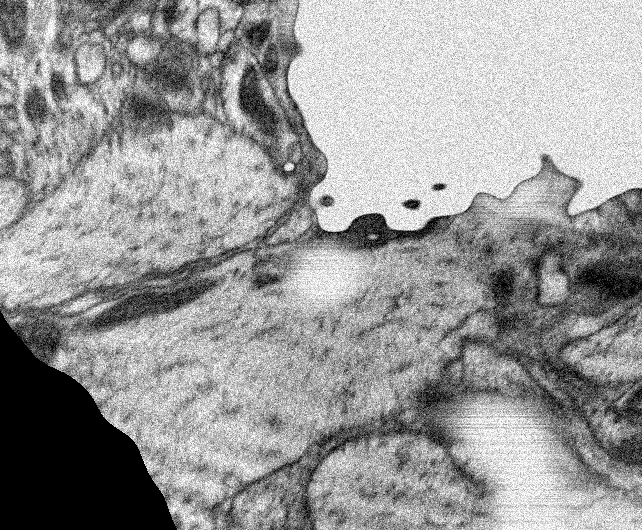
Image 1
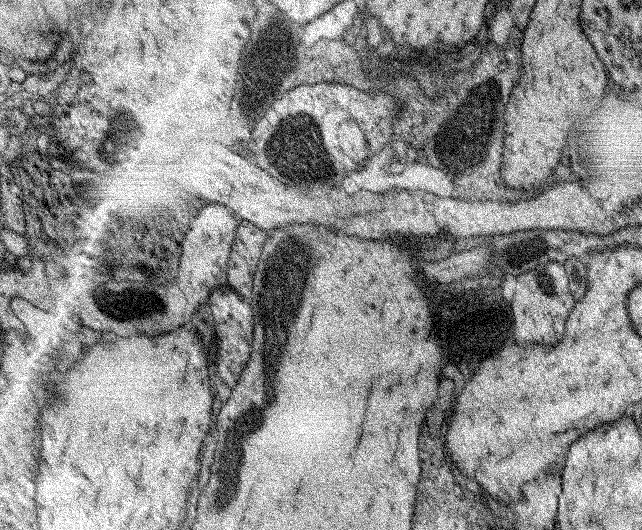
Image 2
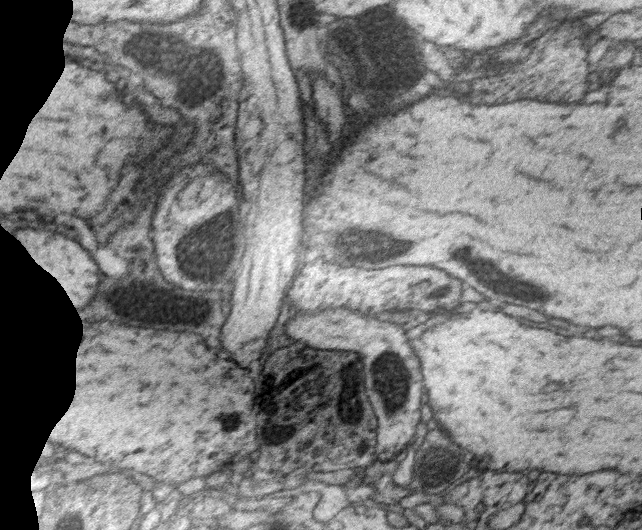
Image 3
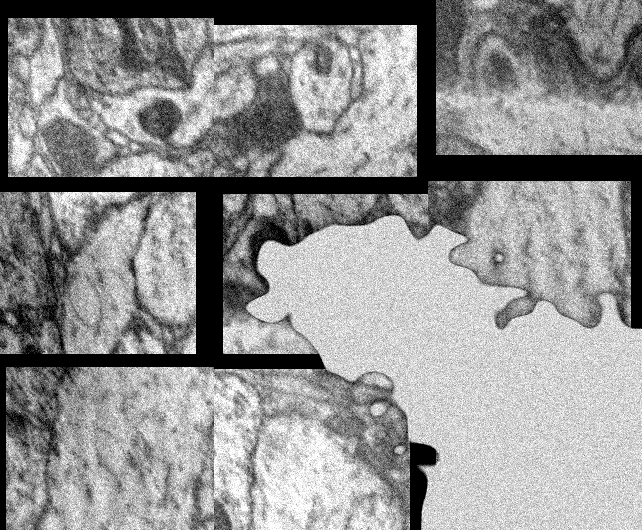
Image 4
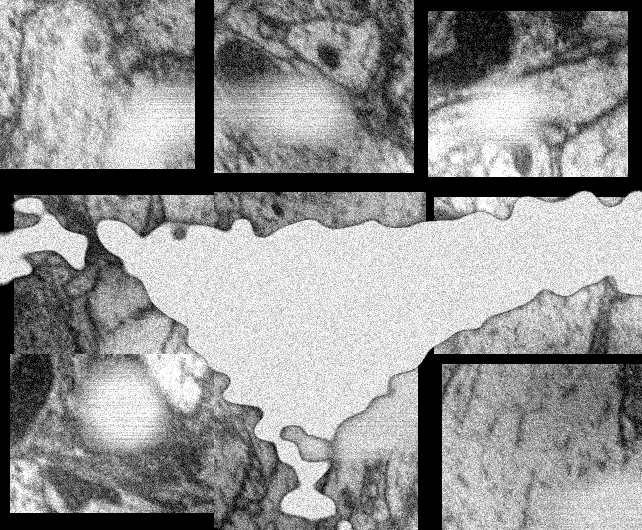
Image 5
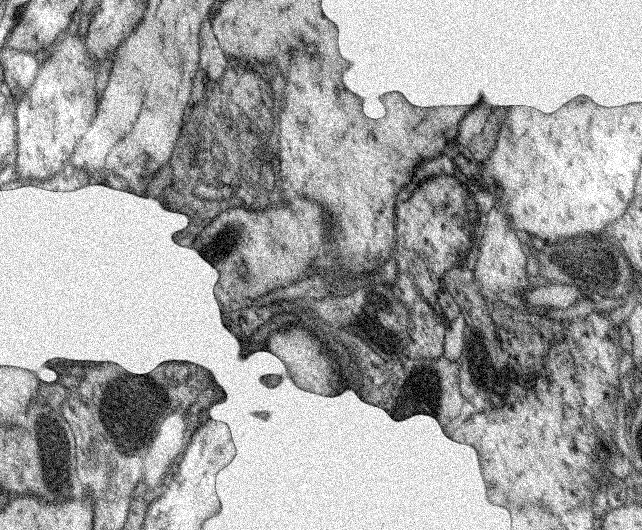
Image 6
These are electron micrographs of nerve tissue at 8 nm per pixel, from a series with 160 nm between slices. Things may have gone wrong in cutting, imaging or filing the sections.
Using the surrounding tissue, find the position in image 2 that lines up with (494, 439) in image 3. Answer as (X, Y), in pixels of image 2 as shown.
(65, 400)

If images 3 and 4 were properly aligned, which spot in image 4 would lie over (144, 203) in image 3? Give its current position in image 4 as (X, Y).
(556, 23)

